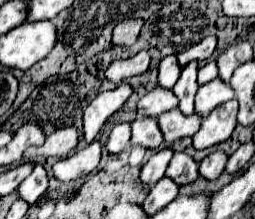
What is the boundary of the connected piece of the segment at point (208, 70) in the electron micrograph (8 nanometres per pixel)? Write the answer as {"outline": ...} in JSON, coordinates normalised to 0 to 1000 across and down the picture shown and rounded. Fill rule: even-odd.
{"outline":[[[820,274],[812,292],[796,292],[780,311],[780,347],[773,347],[773,384],[812,384],[827,365],[851,356],[851,292],[835,274]]]}

